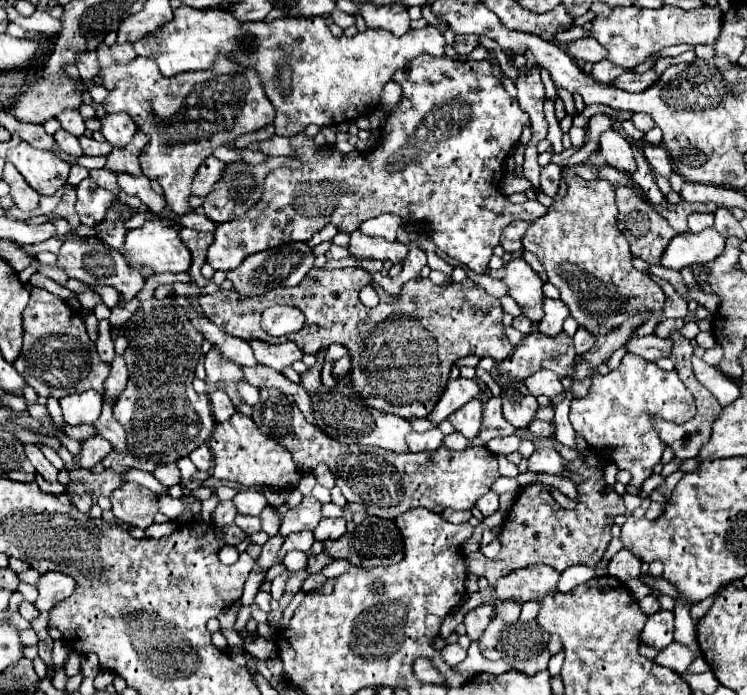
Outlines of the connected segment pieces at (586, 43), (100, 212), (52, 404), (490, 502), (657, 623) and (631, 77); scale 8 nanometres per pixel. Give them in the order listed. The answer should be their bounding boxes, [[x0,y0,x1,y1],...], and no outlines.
[[568,36,606,62],[76,178,116,226],[46,397,65,427],[476,492,498,516],[640,610,674,648],[614,68,660,92]]

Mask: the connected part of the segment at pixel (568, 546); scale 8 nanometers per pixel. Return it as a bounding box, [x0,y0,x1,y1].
[466,458,626,586]

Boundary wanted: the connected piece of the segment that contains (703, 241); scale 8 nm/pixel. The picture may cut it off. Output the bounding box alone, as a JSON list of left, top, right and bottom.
[660,228,724,270]

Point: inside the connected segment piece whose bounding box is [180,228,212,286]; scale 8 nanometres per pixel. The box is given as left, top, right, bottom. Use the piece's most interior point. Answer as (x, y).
(198, 242)

